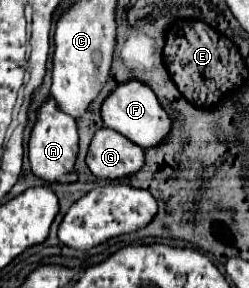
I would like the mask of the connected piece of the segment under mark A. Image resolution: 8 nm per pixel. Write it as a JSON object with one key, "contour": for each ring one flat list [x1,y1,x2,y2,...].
{"contour":[[50,98,38,112,38,122,32,130,30,144,28,144,28,158,34,176,46,180,46,182,58,182,58,184,70,184,78,180,78,174,74,170,78,154,78,132,76,132,76,120,68,114,60,112,56,102]]}

